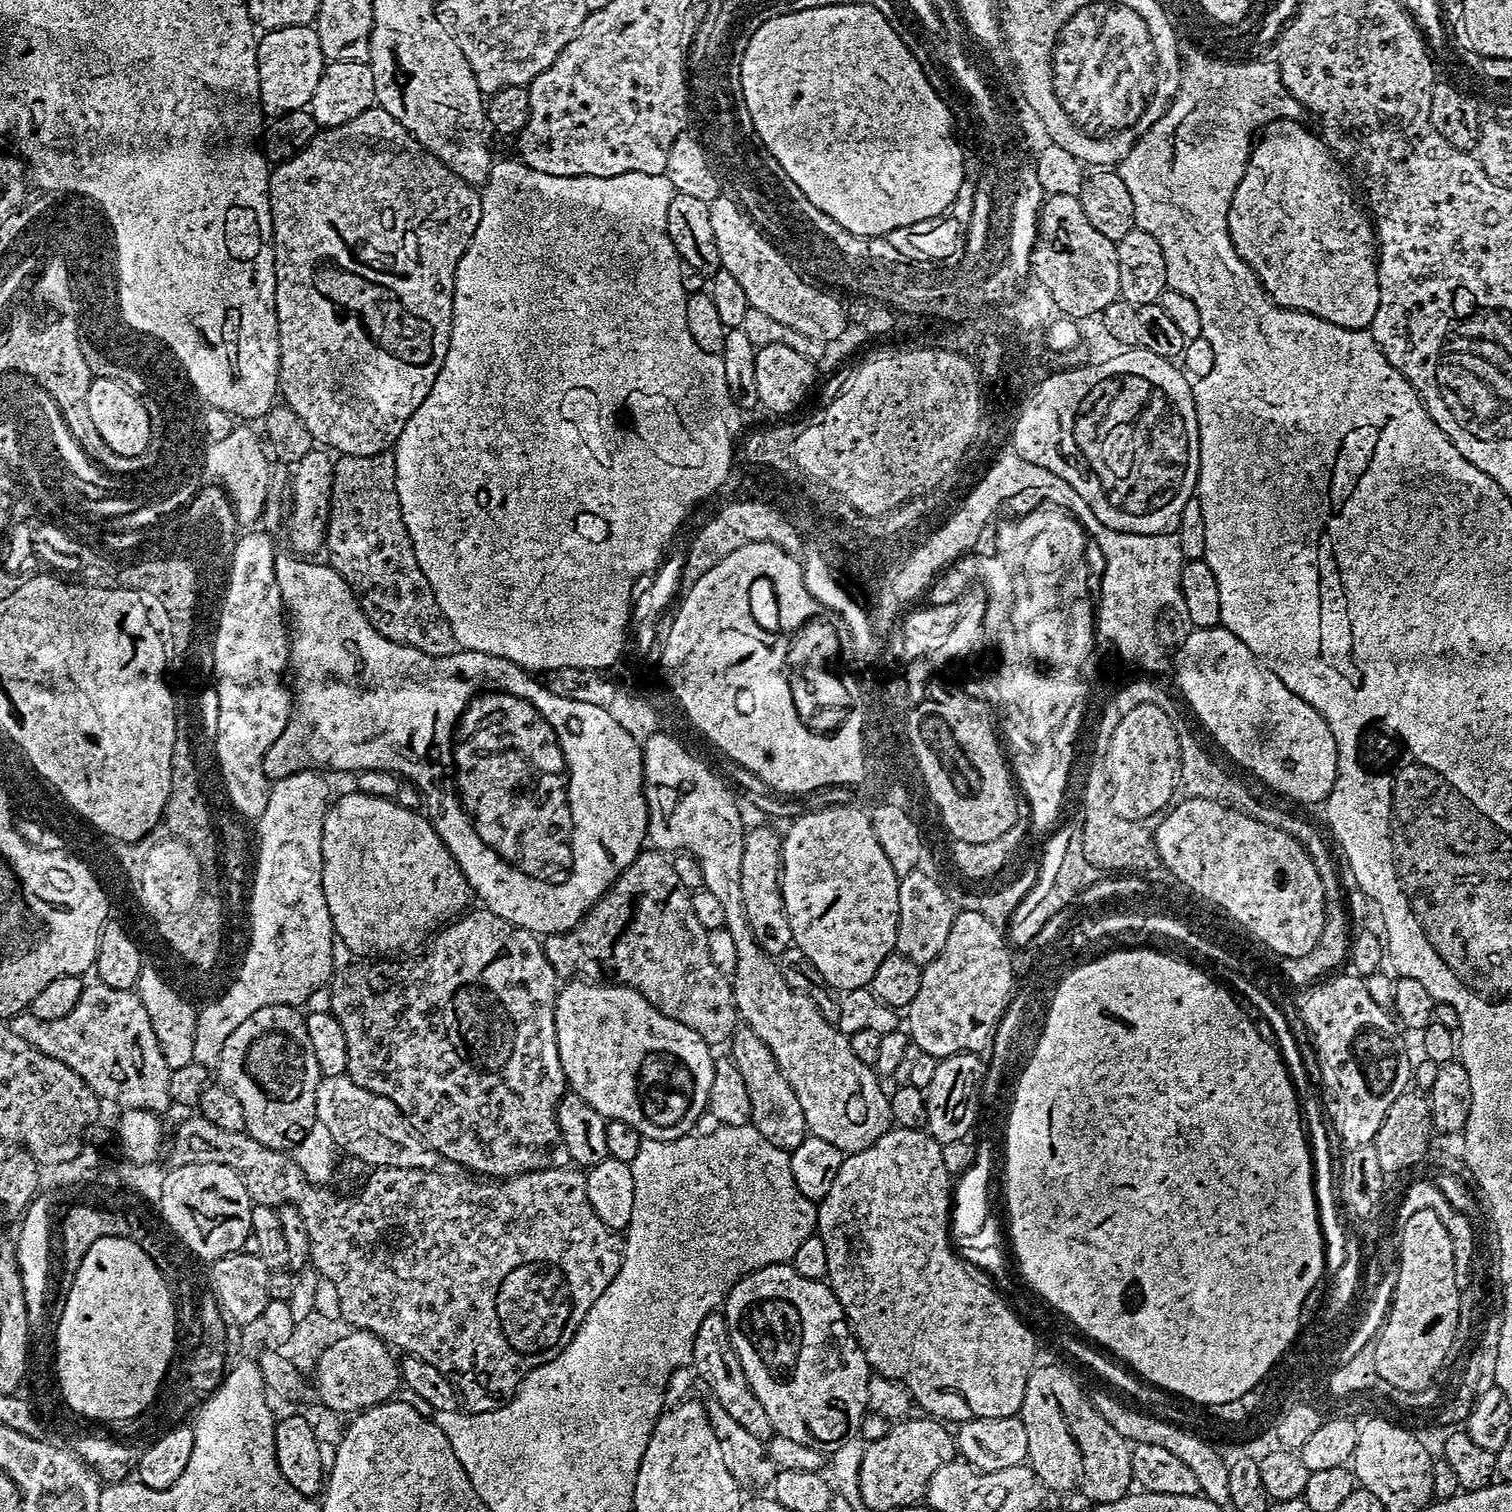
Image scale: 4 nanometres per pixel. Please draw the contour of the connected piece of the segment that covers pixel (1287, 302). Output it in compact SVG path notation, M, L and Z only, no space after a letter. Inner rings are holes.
M1276 120L1272 124L1267 124L1259 133L1258 139L1252 145L1252 151L1248 153L1248 165L1234 190L1234 198L1230 202L1228 211L1230 238L1238 250L1238 254L1255 270L1256 277L1260 279L1260 283L1278 306L1309 312L1318 318L1326 318L1326 322L1334 322L1343 328L1367 329L1371 325L1374 314L1378 314L1378 298L1380 297L1378 270L1376 269L1378 244L1372 238L1364 240L1363 234L1360 233L1360 208L1356 205L1355 198L1352 197L1353 181L1344 165L1333 156L1328 145L1315 131L1307 132L1302 125L1300 120Z

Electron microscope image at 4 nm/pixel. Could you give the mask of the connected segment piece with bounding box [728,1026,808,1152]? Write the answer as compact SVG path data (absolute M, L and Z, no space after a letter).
M747 1026L737 1029L729 1043L728 1050L731 1050L729 1051L730 1059L740 1070L748 1088L752 1116L750 1122L768 1142L778 1146L779 1149L787 1152L796 1149L808 1135L805 1114L793 1087L780 1072L773 1052L752 1028Z

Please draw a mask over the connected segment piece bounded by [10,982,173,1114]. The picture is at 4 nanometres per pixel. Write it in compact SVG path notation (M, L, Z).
M99 982L89 983L78 1006L62 1018L34 1018L31 1010L11 1017L10 1027L22 1042L30 1042L42 1054L70 1066L85 1080L101 1101L113 1100L121 1109L141 1108L164 1114L173 1107L170 1074L163 1047L152 1028L146 1006L132 990L114 990Z

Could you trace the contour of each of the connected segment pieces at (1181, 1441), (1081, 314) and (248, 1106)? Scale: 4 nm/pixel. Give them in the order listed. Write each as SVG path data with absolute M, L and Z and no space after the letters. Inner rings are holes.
M1092 1392L1091 1401L1097 1408L1099 1414L1110 1422L1118 1434L1133 1445L1149 1444L1150 1446L1163 1446L1170 1450L1170 1454L1182 1458L1186 1462L1186 1467L1194 1473L1194 1478L1198 1478L1200 1487L1199 1495L1204 1496L1210 1502L1221 1506L1230 1505L1230 1485L1229 1485L1229 1461L1223 1460L1216 1453L1216 1448L1208 1440L1203 1440L1196 1432L1187 1432L1184 1428L1179 1428L1176 1424L1171 1424L1168 1420L1159 1420L1156 1416L1147 1416L1144 1412L1135 1412L1132 1408L1127 1408L1124 1404L1119 1404L1108 1392Z
M1048 196L1039 211L1036 228L1030 272L1040 279L1041 286L1052 295L1058 310L1056 312L1077 322L1084 322L1087 316L1099 317L1106 306L1110 306L1110 302L1117 300L1120 295L1117 241L1106 238L1106 234L1098 234L1098 230L1090 226L1090 218L1086 218L1080 201L1075 196Z
M291 1004L263 1006L242 1022L222 1048L218 1067L218 1080L238 1098L242 1114L246 1114L244 1131L262 1146L292 1150L307 1136L317 1122L315 1095L321 1079L318 1058L314 1058L314 1046L310 1046L310 1033L306 1031L305 1013Z

